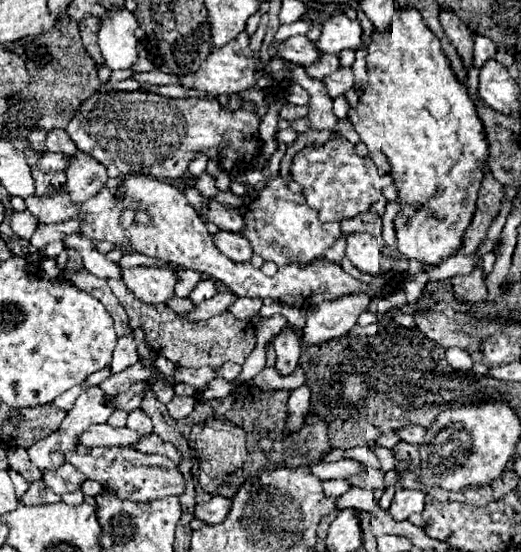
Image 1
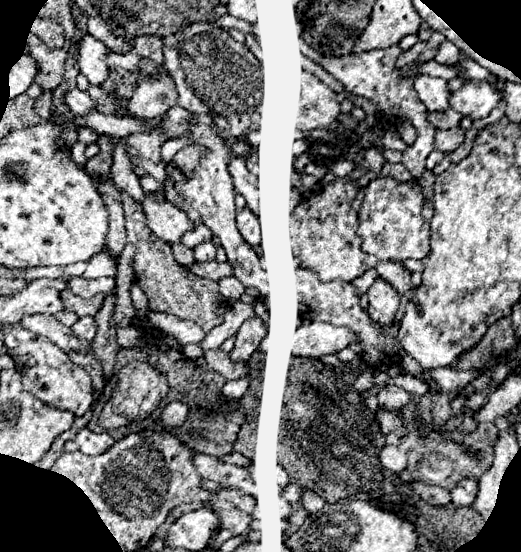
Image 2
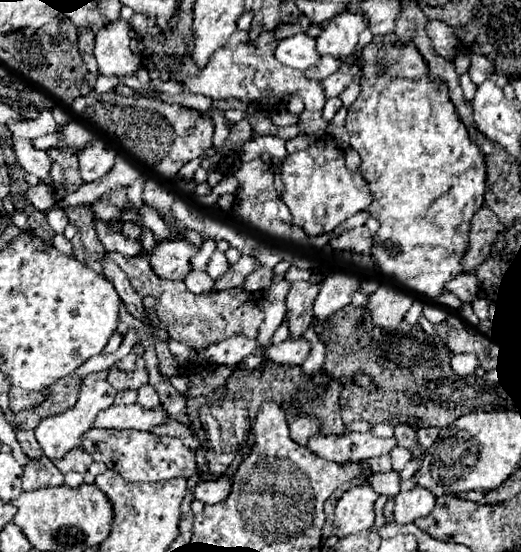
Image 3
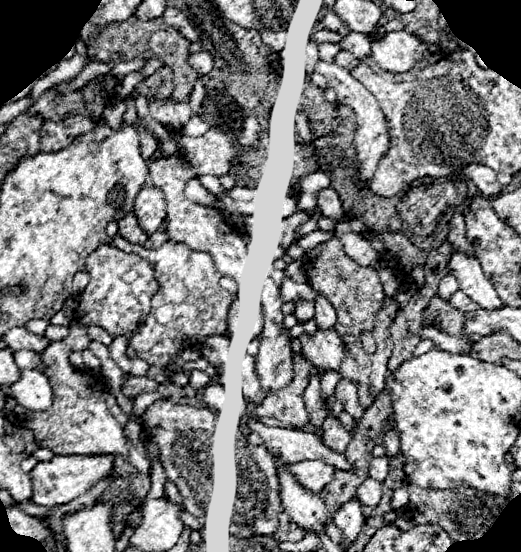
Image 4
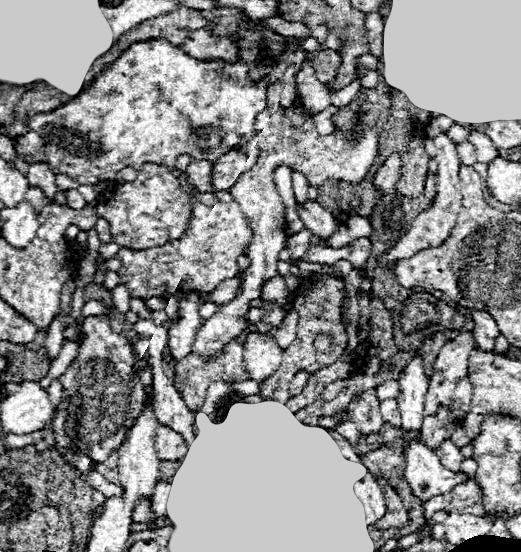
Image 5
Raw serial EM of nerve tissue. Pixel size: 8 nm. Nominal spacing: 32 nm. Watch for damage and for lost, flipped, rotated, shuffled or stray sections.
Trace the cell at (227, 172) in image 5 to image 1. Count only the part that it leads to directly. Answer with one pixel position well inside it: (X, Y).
(366, 252)

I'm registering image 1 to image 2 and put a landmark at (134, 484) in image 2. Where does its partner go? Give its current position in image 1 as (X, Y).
(272, 523)

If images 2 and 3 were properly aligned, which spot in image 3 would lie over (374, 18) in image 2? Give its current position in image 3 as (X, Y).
(202, 22)

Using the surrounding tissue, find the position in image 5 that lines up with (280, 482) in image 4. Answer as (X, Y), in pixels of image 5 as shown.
(136, 428)

